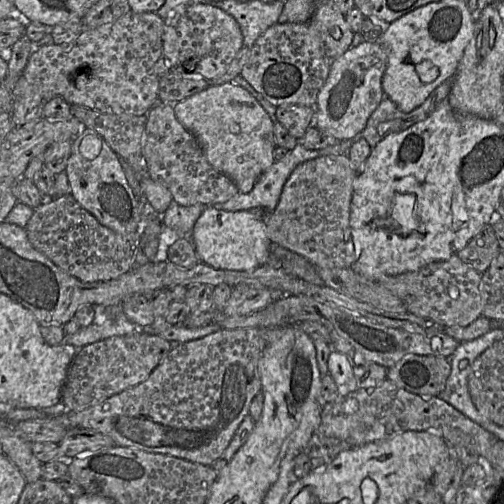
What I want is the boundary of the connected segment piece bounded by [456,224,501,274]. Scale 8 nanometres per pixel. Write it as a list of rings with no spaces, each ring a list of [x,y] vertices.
[[[487,224],[456,254],[464,263],[482,274],[500,251],[494,229],[491,224]]]

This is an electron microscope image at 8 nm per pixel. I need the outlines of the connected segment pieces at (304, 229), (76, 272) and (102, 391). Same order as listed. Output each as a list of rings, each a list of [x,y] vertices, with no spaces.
[[[324,155],[311,160],[307,160],[299,164],[291,173],[286,181],[280,200],[271,213],[268,221],[266,222],[267,234],[272,243],[276,243],[285,249],[288,249],[305,259],[307,259],[313,266],[322,268],[351,268],[355,262],[355,247],[352,241],[351,227],[350,227],[350,207],[353,194],[353,184],[357,176],[357,171],[351,166],[350,160],[347,155]]]
[[[70,194],[45,201],[34,209],[25,230],[30,243],[58,267],[82,282],[116,279],[137,264],[142,229],[120,234],[102,225]]]
[[[138,330],[78,348],[67,371],[61,402],[66,411],[82,411],[145,381],[172,349],[170,341]]]

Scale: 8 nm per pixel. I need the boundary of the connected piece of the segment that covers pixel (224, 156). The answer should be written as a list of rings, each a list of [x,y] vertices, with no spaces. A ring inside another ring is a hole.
[[[233,82],[210,85],[175,103],[174,112],[178,121],[196,138],[210,165],[228,176],[236,184],[239,193],[251,192],[258,178],[275,162],[273,152],[277,145],[269,115],[245,88]]]

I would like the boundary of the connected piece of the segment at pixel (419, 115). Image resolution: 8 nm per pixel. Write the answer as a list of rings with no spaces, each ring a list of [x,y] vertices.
[[[446,80],[436,87],[426,100],[414,110],[405,113],[388,97],[379,103],[367,120],[360,133],[371,148],[375,147],[386,136],[408,129],[417,122],[426,119],[439,104],[447,99],[451,90],[452,80]]]

